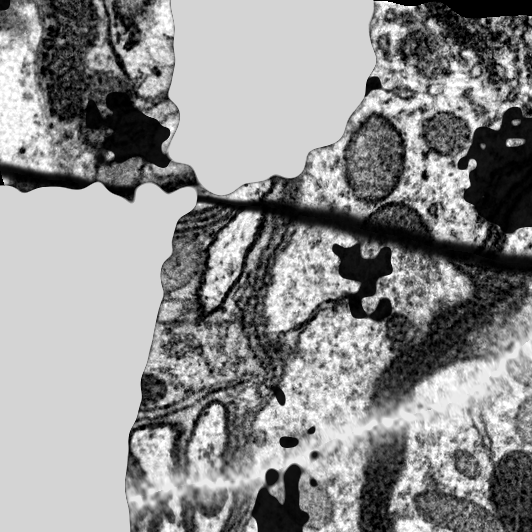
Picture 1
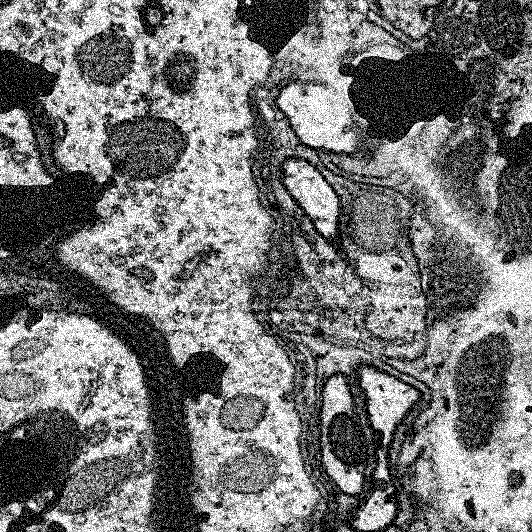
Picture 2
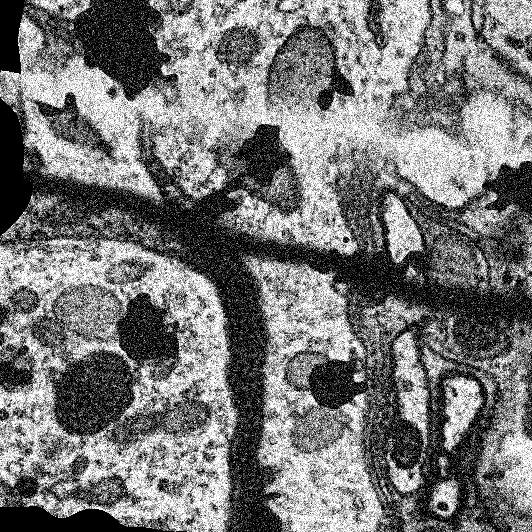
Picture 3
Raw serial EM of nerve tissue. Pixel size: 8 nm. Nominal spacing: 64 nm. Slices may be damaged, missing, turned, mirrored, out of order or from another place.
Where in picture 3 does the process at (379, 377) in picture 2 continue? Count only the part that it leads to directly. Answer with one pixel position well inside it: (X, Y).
(461, 400)

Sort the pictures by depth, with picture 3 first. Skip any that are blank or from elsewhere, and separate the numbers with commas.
3, 1, 2

